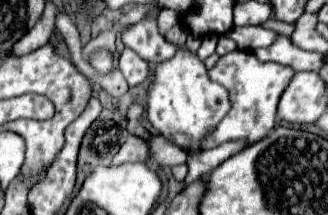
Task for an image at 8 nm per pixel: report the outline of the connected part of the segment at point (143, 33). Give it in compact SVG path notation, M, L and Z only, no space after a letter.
M142 19L136 23L132 29L128 29L122 35L122 43L134 49L144 61L148 63L164 63L176 55L176 51L182 51L182 45L168 43L162 35L158 35L156 21L152 19Z

